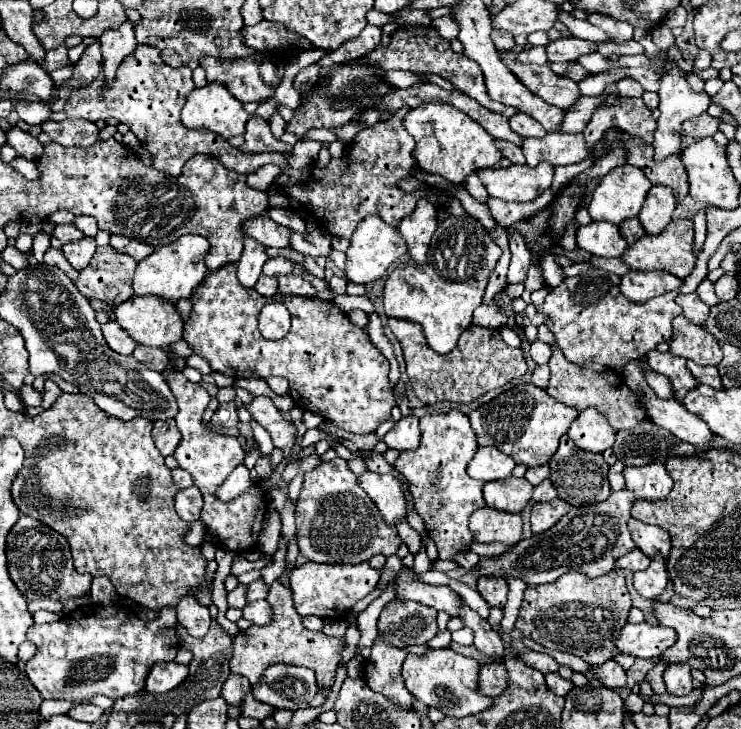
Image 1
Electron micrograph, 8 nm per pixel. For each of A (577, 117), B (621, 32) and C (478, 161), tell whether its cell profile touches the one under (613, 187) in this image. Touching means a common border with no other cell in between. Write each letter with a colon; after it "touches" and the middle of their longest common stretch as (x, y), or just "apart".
A: apart
B: apart
C: apart

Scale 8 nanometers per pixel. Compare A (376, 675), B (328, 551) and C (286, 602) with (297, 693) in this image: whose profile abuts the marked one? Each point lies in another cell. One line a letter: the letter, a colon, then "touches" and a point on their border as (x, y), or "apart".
A: apart
B: apart
C: touches (291, 664)

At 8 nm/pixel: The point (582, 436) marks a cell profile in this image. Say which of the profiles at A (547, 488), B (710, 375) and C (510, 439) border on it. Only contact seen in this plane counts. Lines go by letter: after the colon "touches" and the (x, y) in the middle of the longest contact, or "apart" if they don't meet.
A: apart
B: apart
C: touches (572, 422)

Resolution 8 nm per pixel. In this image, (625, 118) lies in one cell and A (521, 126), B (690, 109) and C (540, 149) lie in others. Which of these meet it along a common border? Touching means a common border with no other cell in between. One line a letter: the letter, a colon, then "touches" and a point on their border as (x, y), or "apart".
A: apart
B: touches (654, 132)
C: touches (585, 142)

